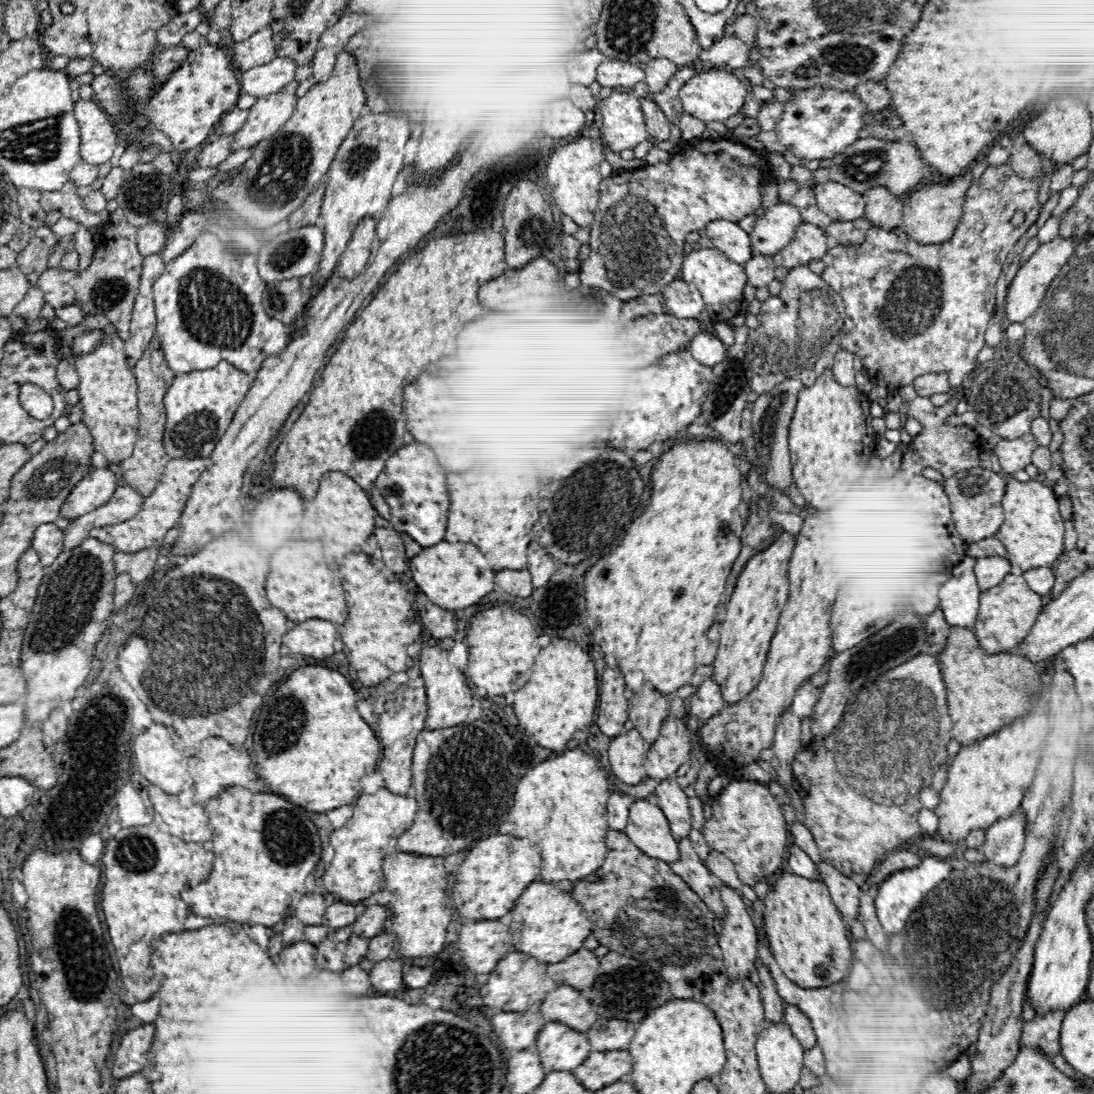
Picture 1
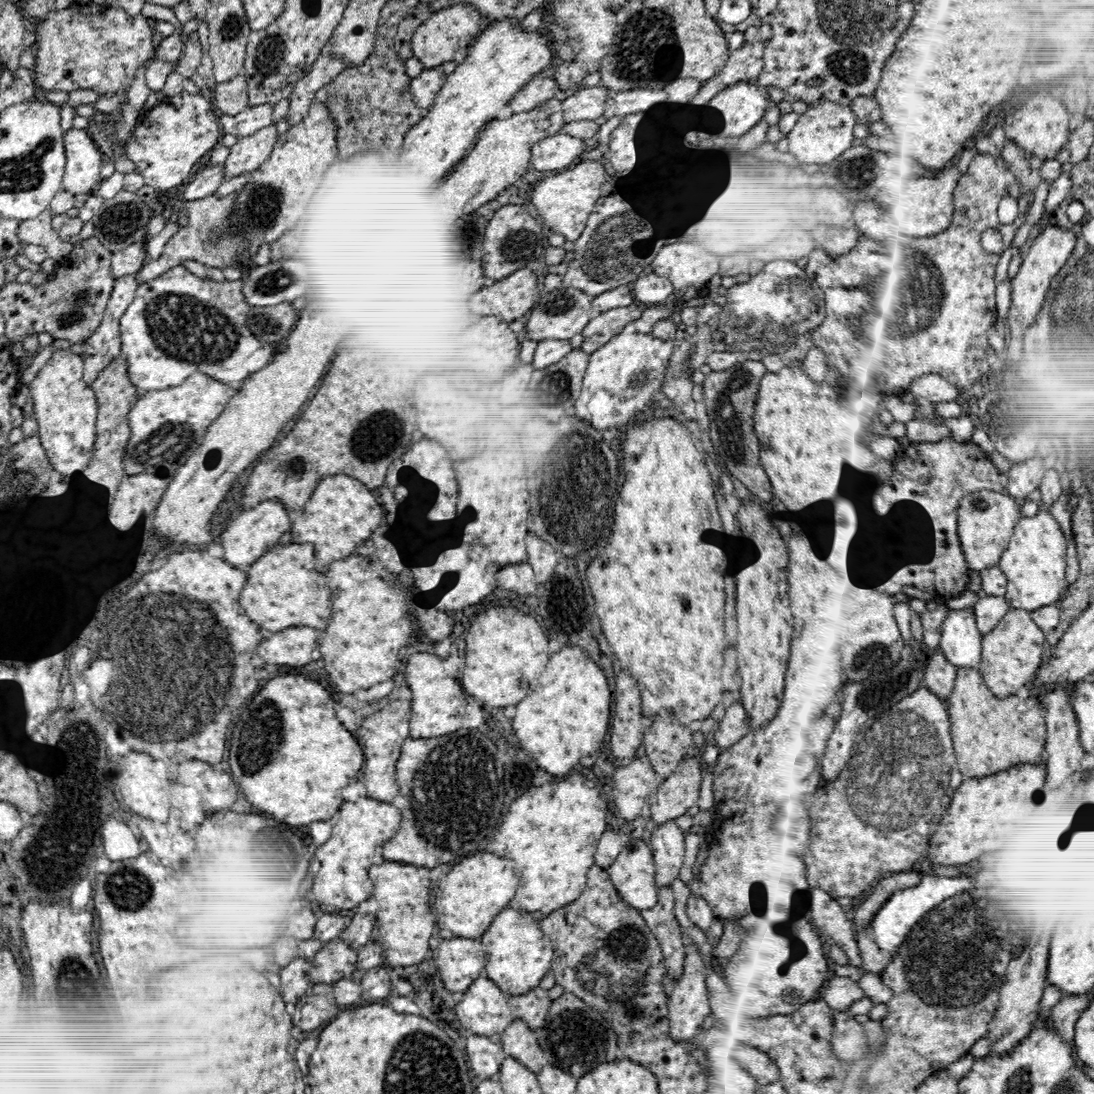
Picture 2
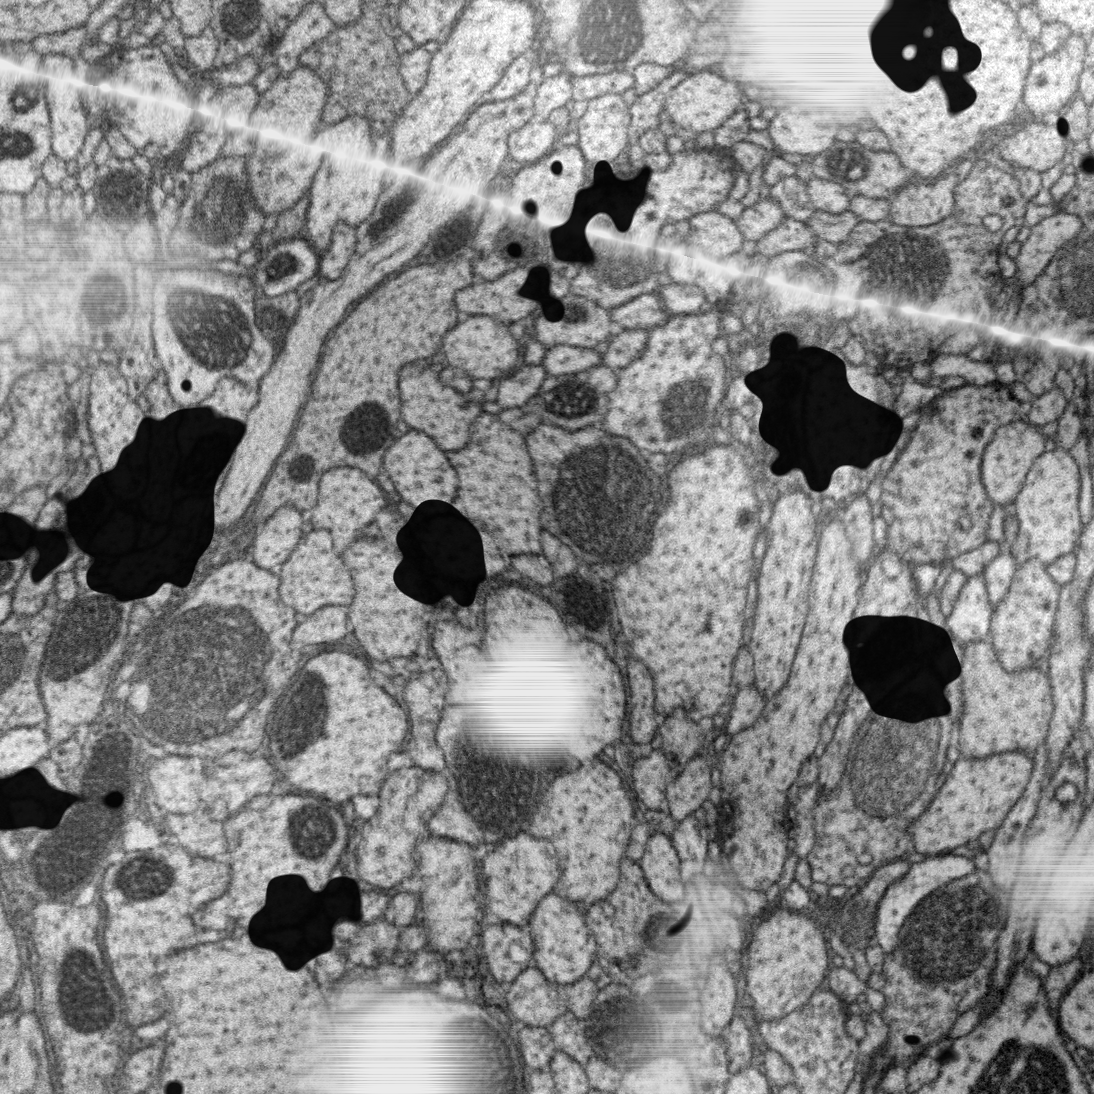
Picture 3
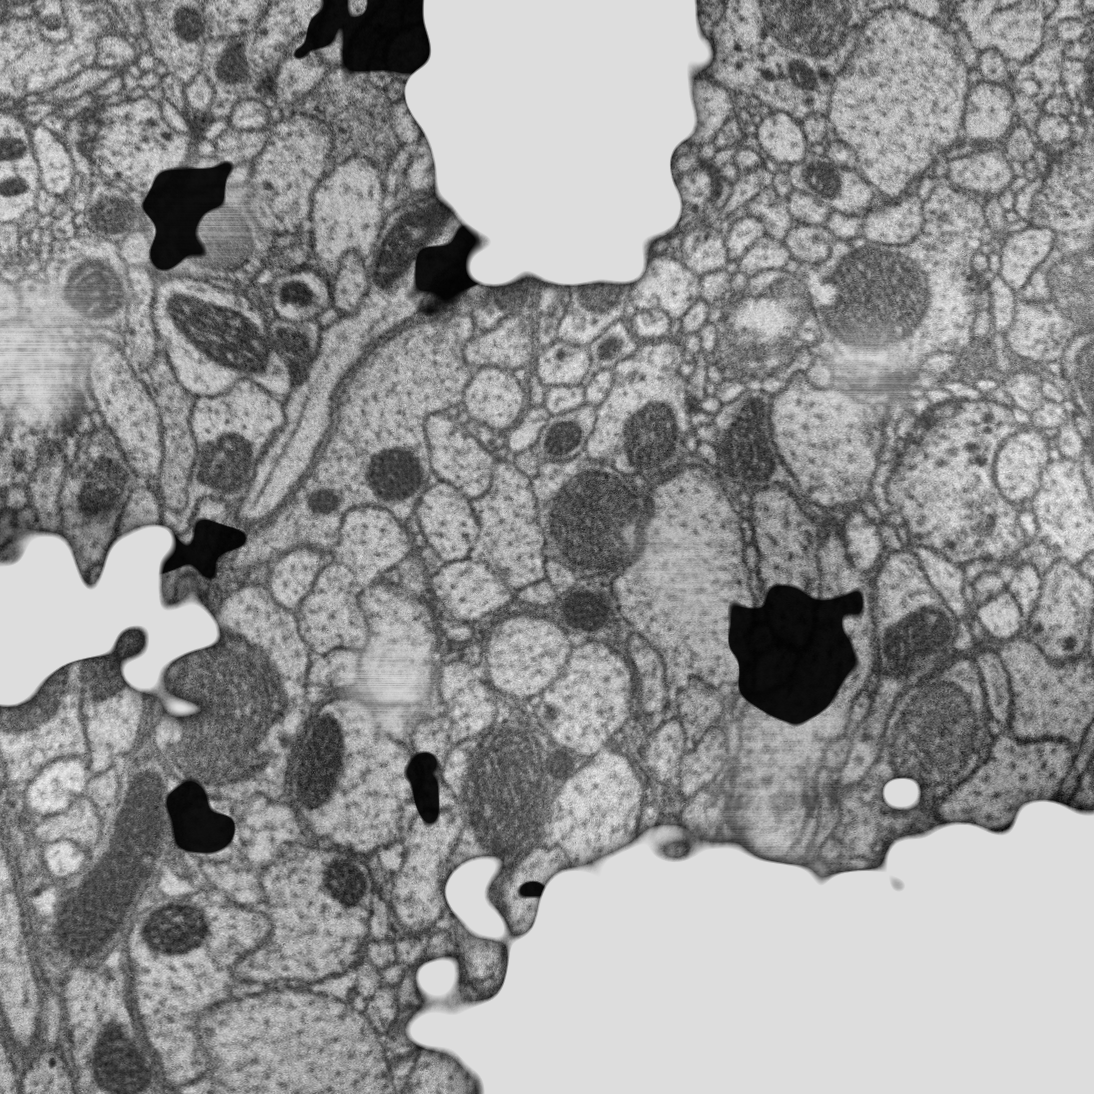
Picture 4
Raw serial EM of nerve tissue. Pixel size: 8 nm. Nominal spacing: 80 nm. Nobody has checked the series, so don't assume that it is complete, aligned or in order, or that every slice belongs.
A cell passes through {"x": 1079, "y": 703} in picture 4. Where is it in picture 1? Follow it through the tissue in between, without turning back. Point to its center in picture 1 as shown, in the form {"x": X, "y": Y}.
{"x": 985, "y": 690}

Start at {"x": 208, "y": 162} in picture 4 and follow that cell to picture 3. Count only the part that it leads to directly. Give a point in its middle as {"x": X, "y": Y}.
{"x": 207, "y": 146}

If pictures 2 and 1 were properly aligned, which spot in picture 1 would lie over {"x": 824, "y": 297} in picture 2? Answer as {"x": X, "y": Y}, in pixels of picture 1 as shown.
{"x": 846, "y": 302}

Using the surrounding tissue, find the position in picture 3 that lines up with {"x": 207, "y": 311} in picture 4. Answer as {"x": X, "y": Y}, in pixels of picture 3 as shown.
{"x": 206, "y": 302}

